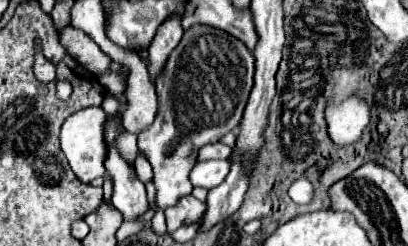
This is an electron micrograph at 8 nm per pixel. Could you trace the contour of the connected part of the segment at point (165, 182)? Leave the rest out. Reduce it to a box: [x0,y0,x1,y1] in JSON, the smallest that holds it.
[138,25,254,209]

